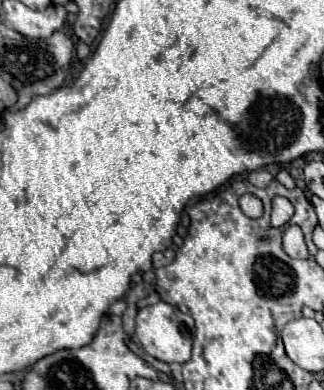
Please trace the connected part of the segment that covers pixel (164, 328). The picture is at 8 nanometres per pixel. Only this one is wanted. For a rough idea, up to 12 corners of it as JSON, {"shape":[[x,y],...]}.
{"shape":[[165,301],[143,307],[135,337],[163,363],[191,359],[193,319]]}

